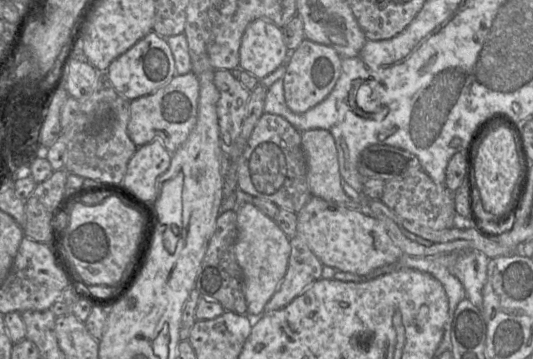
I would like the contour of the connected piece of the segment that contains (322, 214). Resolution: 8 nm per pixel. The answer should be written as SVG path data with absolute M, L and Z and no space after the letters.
M311 197L296 215L296 236L306 242L323 266L365 276L377 268L395 263L402 256L383 223L375 217L365 216L317 197Z

